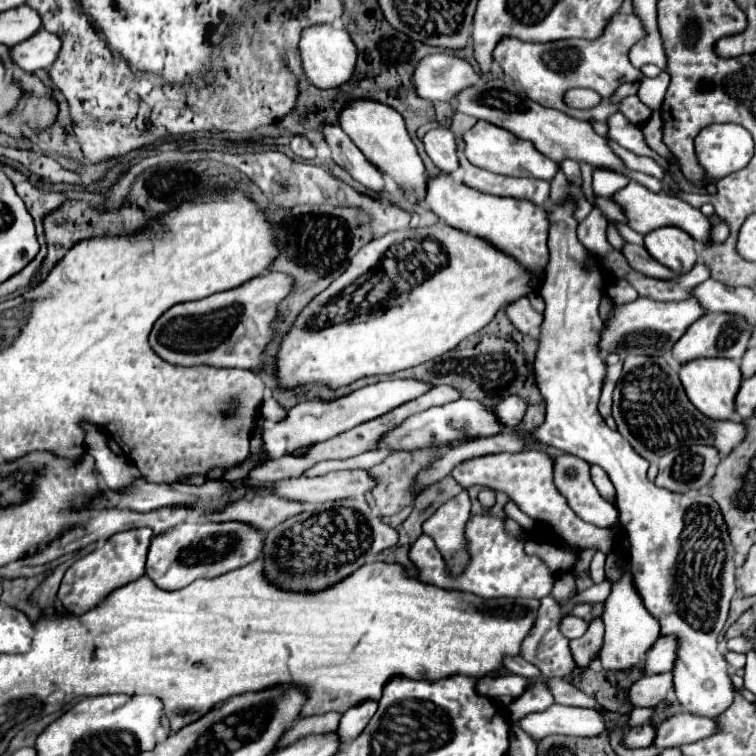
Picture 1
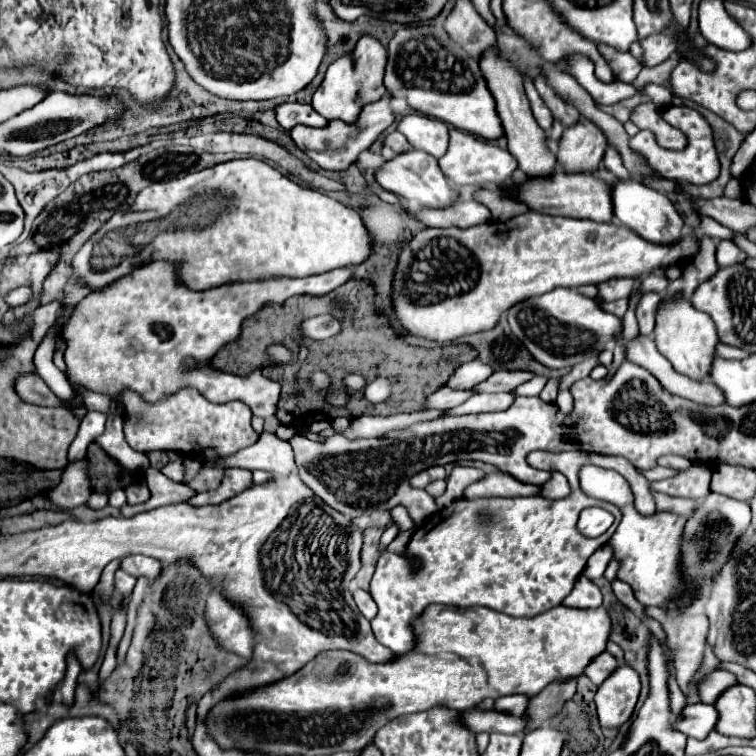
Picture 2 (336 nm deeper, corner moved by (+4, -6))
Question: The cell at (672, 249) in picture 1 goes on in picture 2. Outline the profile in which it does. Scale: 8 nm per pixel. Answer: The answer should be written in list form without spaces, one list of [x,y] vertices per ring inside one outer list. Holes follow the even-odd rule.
[[[629,179],[629,181],[613,183],[613,213],[627,229],[631,229],[635,235],[639,235],[641,239],[645,239],[649,243],[673,245],[675,241],[679,241],[683,237],[683,231],[681,231],[683,219],[675,211],[669,197],[663,195],[661,191],[647,189],[647,185],[639,183],[639,181]]]

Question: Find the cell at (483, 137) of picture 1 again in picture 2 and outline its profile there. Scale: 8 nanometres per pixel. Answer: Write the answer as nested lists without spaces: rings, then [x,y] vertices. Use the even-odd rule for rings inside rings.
[[[451,129],[449,135],[451,135],[449,149],[439,159],[439,167],[443,169],[445,177],[449,181],[453,181],[457,187],[461,187],[461,185],[491,187],[491,185],[503,185],[511,179],[513,171],[517,169],[517,161],[511,157],[511,153],[507,153],[505,149],[501,149],[497,145],[483,143],[483,139],[479,139],[471,133],[459,131],[459,129]]]

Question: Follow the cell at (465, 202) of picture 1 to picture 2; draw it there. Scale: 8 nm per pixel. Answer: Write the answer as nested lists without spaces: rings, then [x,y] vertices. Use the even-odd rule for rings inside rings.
[[[415,149],[401,153],[395,159],[391,159],[389,163],[385,163],[375,173],[375,179],[383,189],[387,189],[399,197],[405,197],[407,201],[419,203],[421,207],[429,207],[429,209],[443,209],[459,197],[459,191],[449,183],[447,177],[443,177],[443,171],[439,169],[437,159],[431,157],[429,153],[415,151]]]

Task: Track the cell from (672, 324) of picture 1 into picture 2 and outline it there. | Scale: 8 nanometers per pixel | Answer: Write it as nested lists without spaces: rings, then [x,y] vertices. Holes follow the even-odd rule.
[[[553,289],[543,297],[513,305],[509,309],[509,325],[533,359],[549,369],[565,369],[589,357],[597,357],[603,351],[603,345],[613,343],[623,331],[623,321],[619,317],[607,313],[595,299],[585,297],[575,289]]]

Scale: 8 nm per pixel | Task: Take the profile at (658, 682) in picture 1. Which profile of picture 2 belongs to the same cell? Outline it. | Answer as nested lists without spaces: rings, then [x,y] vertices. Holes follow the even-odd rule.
[[[715,667],[709,675],[705,675],[697,683],[697,693],[701,703],[715,703],[715,697],[719,697],[719,693],[723,693],[723,689],[729,689],[733,683],[737,683],[733,673]]]

